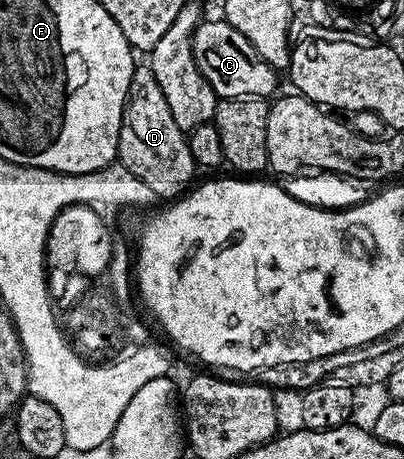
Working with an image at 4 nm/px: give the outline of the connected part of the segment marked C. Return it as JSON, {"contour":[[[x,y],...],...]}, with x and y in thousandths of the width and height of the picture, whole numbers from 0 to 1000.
{"contour":[[[554,41],[500,44],[478,72],[478,118],[502,172],[522,181],[540,214],[651,211],[666,216],[688,200],[683,198],[688,153],[671,148],[641,120],[641,111],[631,111],[621,94],[611,94],[611,83],[592,76],[592,68],[582,68],[582,59],[572,59],[572,50],[562,50]]]}

